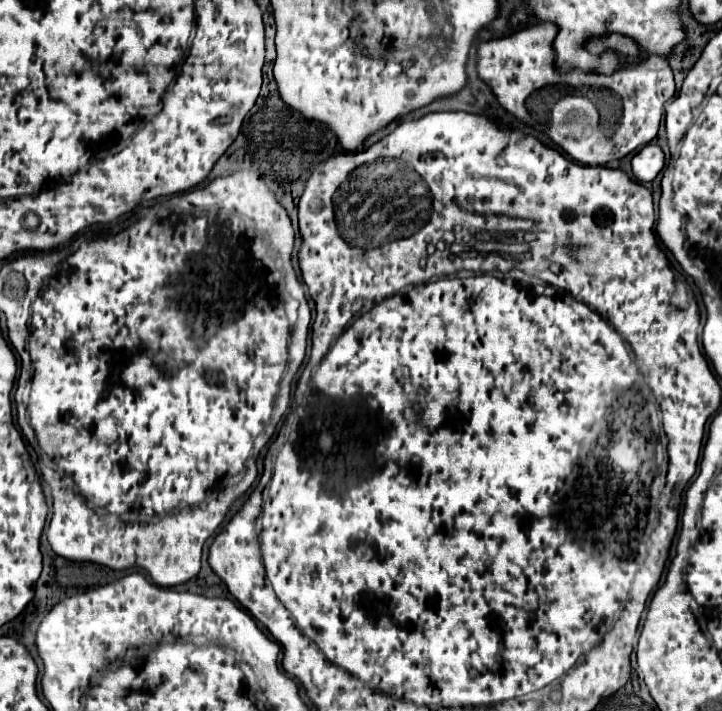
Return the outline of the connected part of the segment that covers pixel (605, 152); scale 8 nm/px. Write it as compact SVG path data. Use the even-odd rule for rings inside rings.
M541 22L535 26L529 26L527 30L519 30L513 36L505 36L499 40L489 40L483 42L477 50L477 70L481 80L491 84L499 104L517 116L521 122L531 124L535 128L545 130L545 120L547 120L547 134L551 140L561 148L561 152L569 154L573 160L589 166L599 166L607 164L611 160L621 160L629 152L633 152L639 146L649 144L657 136L661 119L663 117L665 102L671 100L676 94L676 86L673 70L665 58L659 58L657 54L647 54L647 58L639 58L639 46L635 46L633 38L623 38L619 34L607 34L601 36L599 40L587 40L585 48L589 54L605 54L607 50L623 56L623 66L613 72L613 76L605 74L595 74L595 72L581 72L581 70L569 70L569 72L559 72L557 68L557 58L553 52L553 40L557 34L557 26L553 22ZM551 114L559 114L555 120L551 120Z

